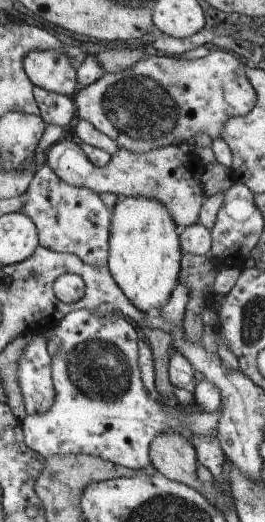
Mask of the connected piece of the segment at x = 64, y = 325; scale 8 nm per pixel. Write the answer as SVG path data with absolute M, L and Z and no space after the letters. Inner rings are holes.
M76 310L64 316L53 331L55 340L61 342L59 352L51 361L55 400L45 414L27 415L20 421L27 447L46 459L57 454L89 454L131 470L145 470L151 462L151 444L156 436L173 430L191 441L193 434L183 426L181 418L167 414L163 410L164 404L161 404L163 400L150 397L144 382L141 382L140 366L137 366L139 334L135 326L123 318L123 314L119 316L117 311L113 311L97 316L89 310Z

